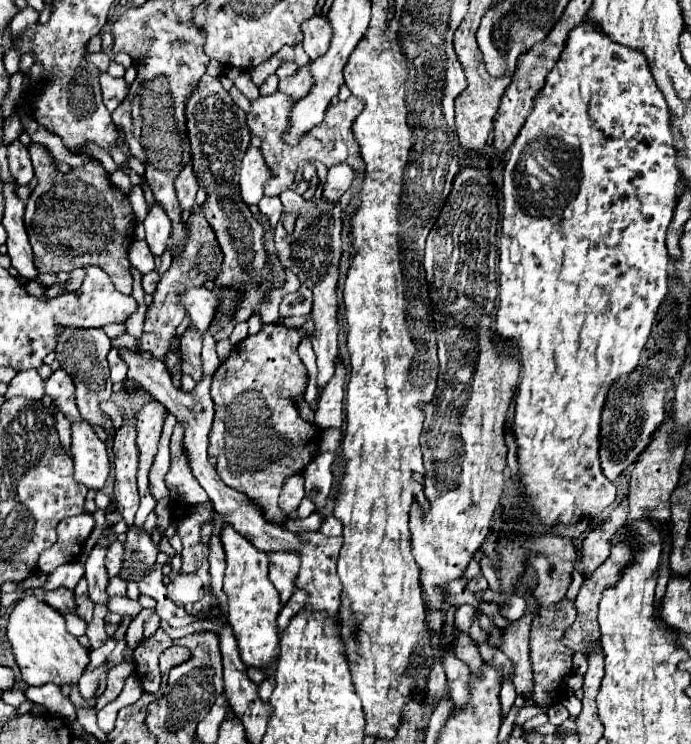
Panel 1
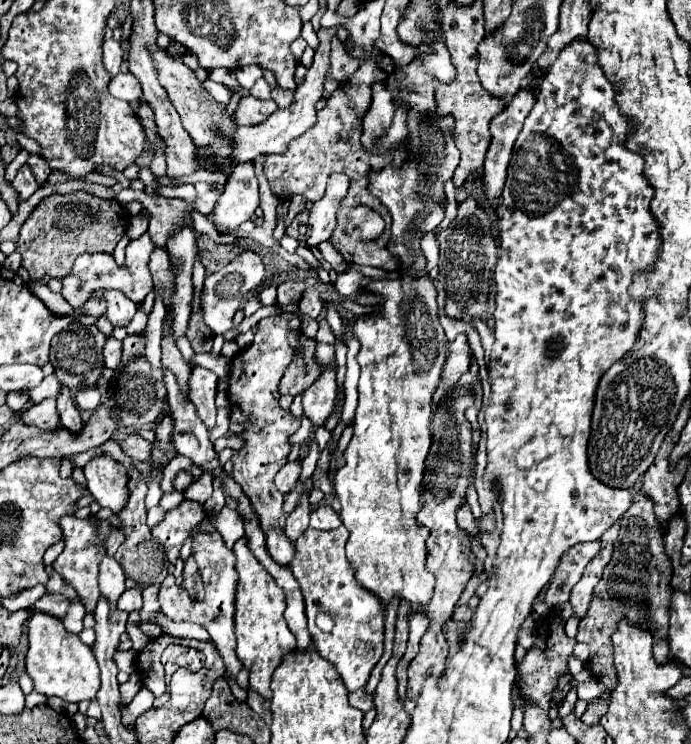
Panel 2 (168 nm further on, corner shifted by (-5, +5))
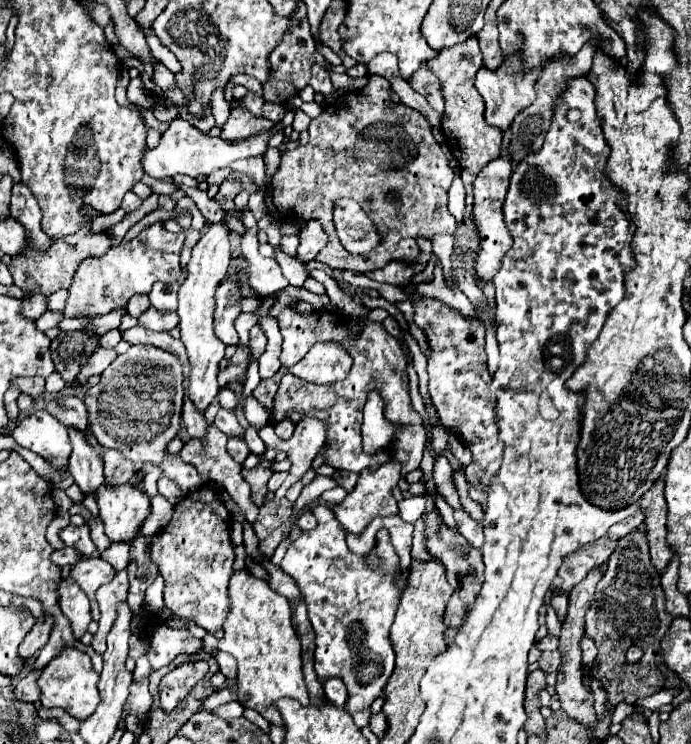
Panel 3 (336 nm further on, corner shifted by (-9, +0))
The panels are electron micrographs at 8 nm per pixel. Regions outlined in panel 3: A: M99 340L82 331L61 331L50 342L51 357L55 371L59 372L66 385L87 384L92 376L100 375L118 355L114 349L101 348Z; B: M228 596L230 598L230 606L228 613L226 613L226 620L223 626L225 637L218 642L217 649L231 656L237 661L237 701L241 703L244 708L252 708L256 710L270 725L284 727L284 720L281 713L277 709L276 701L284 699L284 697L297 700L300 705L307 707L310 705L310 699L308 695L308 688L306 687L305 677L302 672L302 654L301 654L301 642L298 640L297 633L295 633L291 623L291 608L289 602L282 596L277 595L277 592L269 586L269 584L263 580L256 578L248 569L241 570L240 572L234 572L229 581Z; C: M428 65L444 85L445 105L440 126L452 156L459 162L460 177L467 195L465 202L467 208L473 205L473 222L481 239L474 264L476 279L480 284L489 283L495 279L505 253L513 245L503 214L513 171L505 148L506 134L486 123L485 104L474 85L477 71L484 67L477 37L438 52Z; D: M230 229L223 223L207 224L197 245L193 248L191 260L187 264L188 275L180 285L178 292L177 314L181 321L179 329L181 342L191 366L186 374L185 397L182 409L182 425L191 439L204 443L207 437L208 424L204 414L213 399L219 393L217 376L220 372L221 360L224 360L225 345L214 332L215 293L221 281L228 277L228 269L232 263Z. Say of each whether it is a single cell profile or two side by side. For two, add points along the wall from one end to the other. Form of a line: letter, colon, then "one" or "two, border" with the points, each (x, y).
A: two, border (98, 345), (76, 373), (74, 377), (75, 382)
B: one
C: two, border (504, 148), (498, 157), (488, 163), (476, 175), (472, 182), (472, 204)
D: two, border (185, 396), (193, 406), (202, 415)

